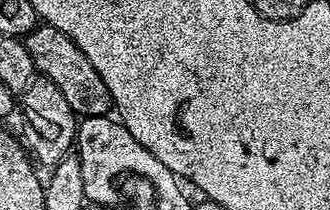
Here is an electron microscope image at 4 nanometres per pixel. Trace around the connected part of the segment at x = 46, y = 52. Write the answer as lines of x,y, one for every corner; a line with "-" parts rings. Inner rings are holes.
38,25
23,36
23,40
37,72
43,78
54,81
54,85
58,85
62,97
66,97
70,109
76,112
77,116
108,115
113,110
110,89
106,89
106,81
98,77
98,69
94,69
94,65
86,61
86,53
82,53
82,49
78,49
78,45
74,45
74,41
70,41
70,37
62,33
62,29

